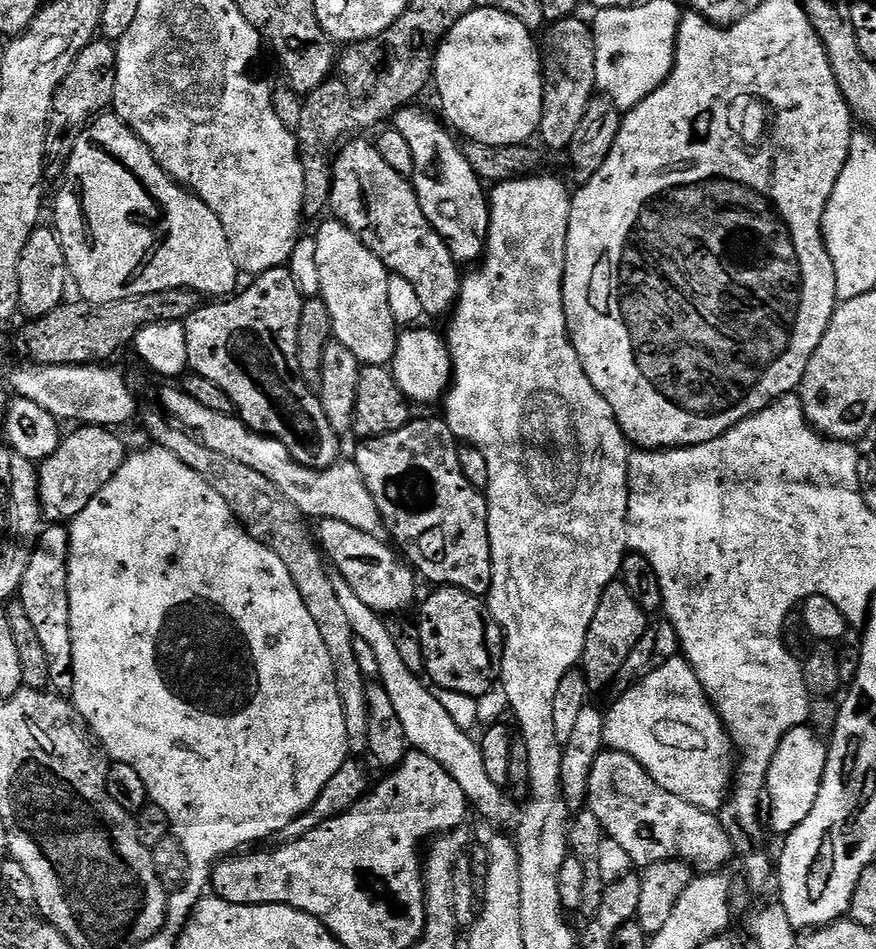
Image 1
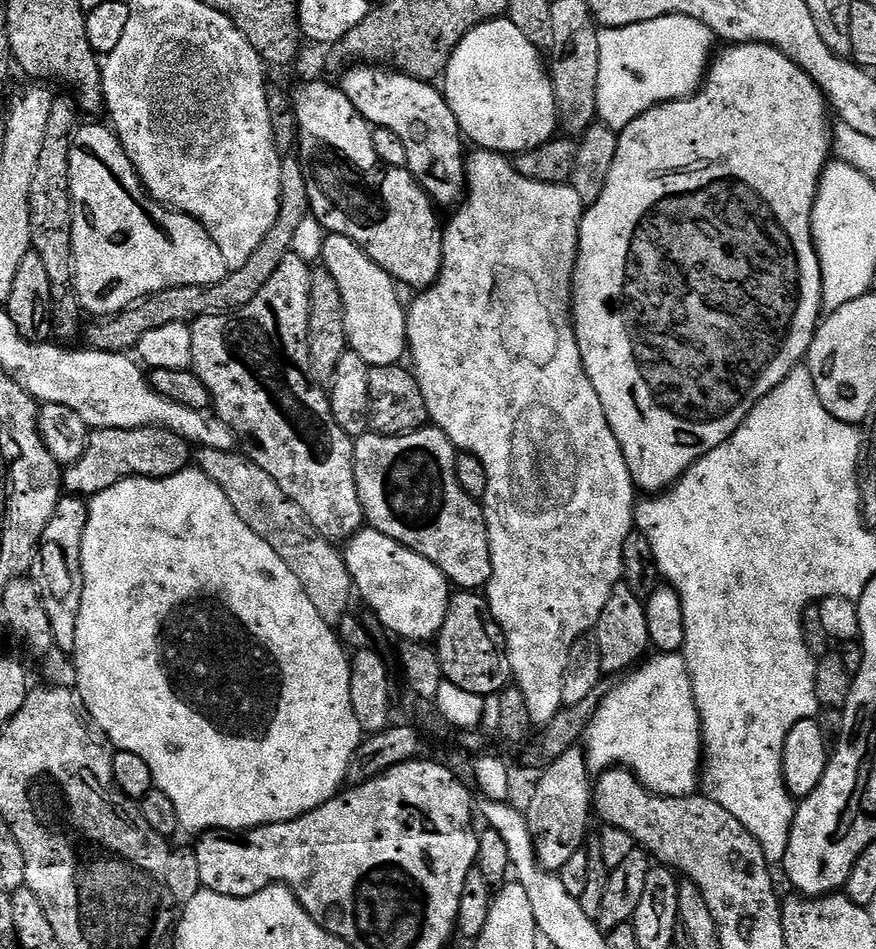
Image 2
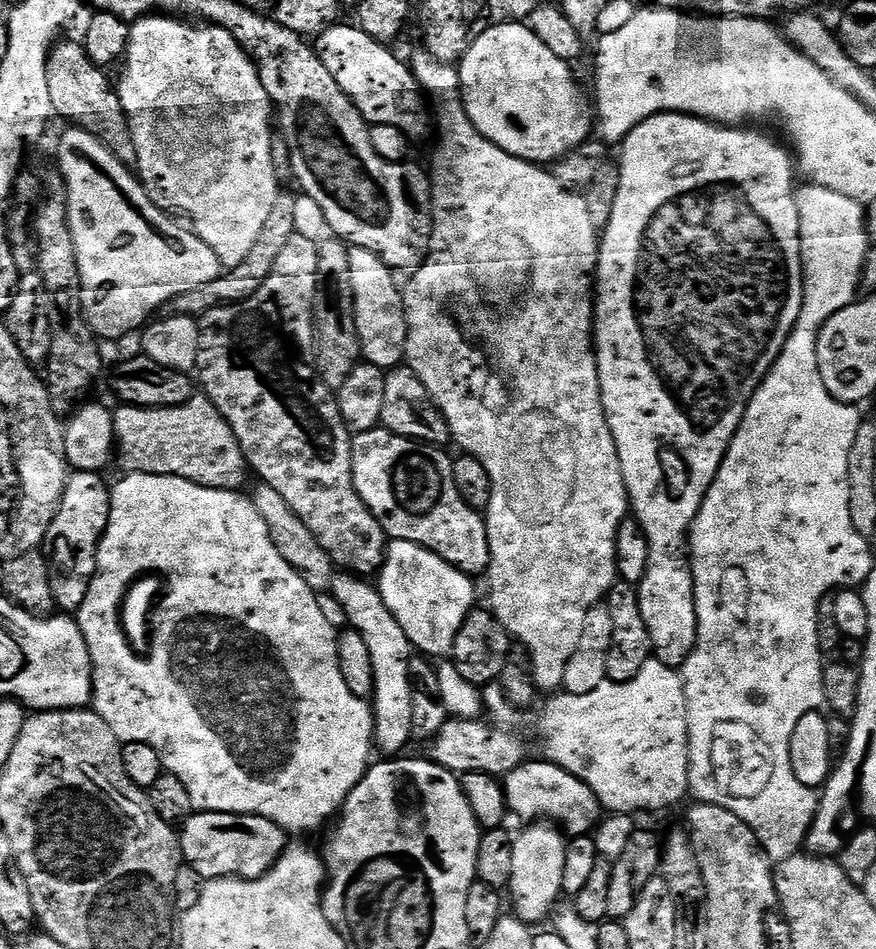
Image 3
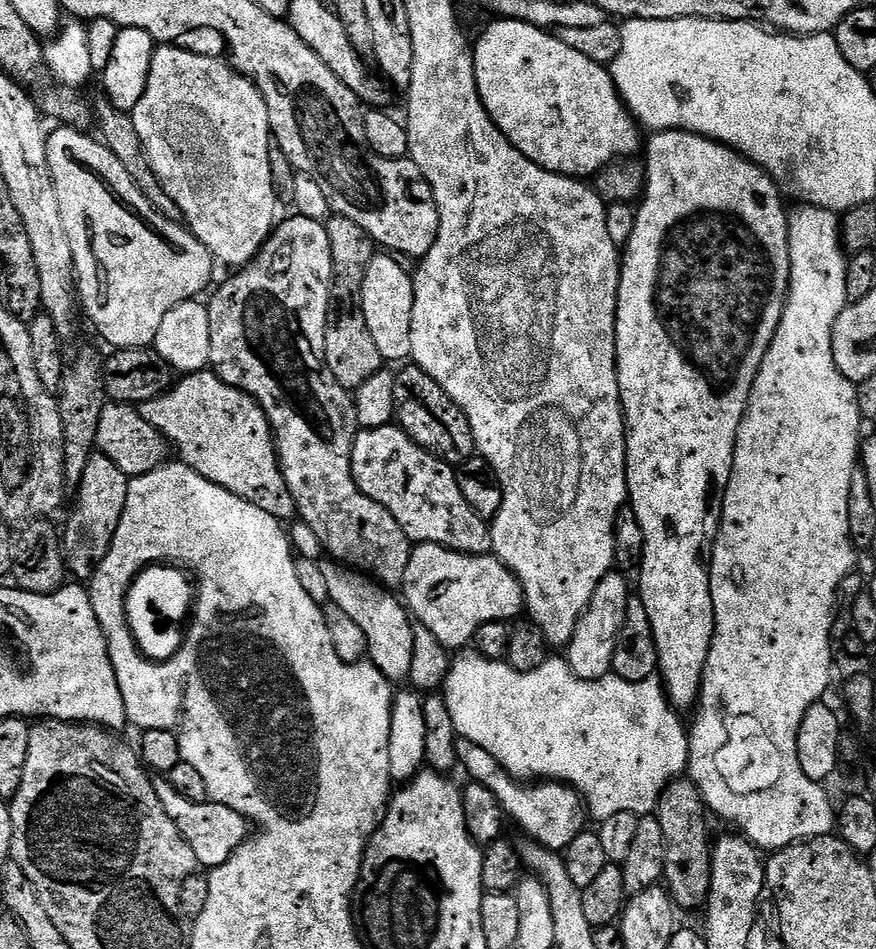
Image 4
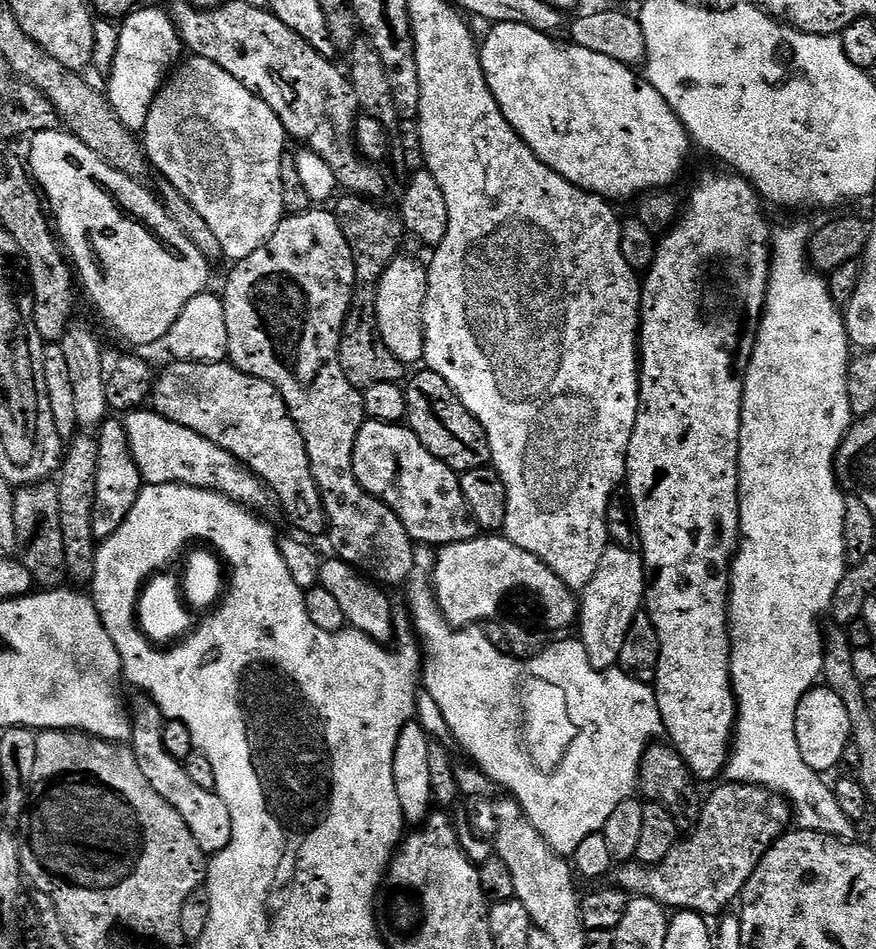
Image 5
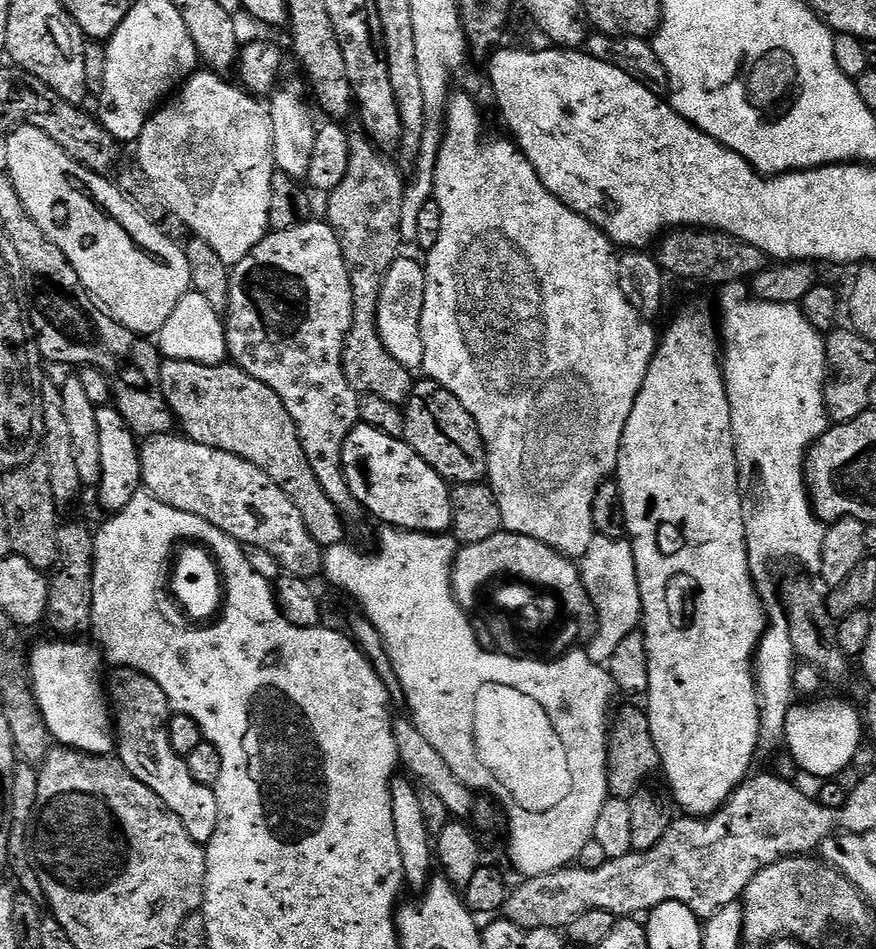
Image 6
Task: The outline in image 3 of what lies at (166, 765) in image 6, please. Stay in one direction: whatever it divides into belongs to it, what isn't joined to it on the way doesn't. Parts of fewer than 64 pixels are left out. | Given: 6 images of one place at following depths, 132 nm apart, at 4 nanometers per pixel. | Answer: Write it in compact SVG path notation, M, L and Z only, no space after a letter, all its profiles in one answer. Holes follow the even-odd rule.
M193 811L192 815L179 825L178 835L183 863L198 870L198 874L206 882L229 878L260 878L276 865L276 860L290 844L289 833L270 818L238 812Z

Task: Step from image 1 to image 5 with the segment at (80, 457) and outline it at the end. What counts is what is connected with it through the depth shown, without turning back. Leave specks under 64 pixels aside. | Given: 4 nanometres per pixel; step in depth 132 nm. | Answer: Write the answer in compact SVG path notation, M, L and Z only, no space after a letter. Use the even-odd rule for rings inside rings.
M176 360L169 368L159 369L152 385L150 397L151 407L158 414L170 418L170 422L178 422L178 426L186 426L186 430L194 430L202 438L214 442L222 450L226 450L249 468L262 481L269 493L280 503L288 520L300 532L308 536L316 536L325 531L326 521L324 508L320 503L320 492L312 478L304 455L304 439L292 420L284 399L270 382L262 378L254 378L242 370L238 370L231 362L202 364L194 360Z

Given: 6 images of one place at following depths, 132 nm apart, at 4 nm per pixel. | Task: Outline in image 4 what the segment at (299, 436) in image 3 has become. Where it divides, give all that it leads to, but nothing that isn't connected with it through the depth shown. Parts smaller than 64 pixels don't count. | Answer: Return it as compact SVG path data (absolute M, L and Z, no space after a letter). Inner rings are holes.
M292 214L289 220L281 219L273 227L272 235L264 241L260 251L256 253L255 260L251 264L241 267L237 276L232 276L216 293L212 300L207 301L208 313L210 314L210 358L208 363L211 371L215 372L222 382L230 386L240 388L246 394L250 394L262 406L266 418L272 427L272 435L276 437L276 457L280 460L280 469L286 478L286 486L296 503L296 511L299 519L314 534L318 534L318 542L321 549L331 559L355 568L357 572L364 573L365 576L371 576L377 584L384 585L389 590L396 590L403 585L406 578L406 566L410 562L410 554L414 547L413 541L409 540L402 526L374 498L360 492L360 487L356 484L356 479L352 477L352 443L356 441L358 425L356 423L356 402L353 393L342 387L330 374L330 370L324 361L324 347L326 346L326 330L328 329L328 313L330 311L330 298L332 297L332 255L330 254L330 234L328 233L325 221L306 218L299 214Z

